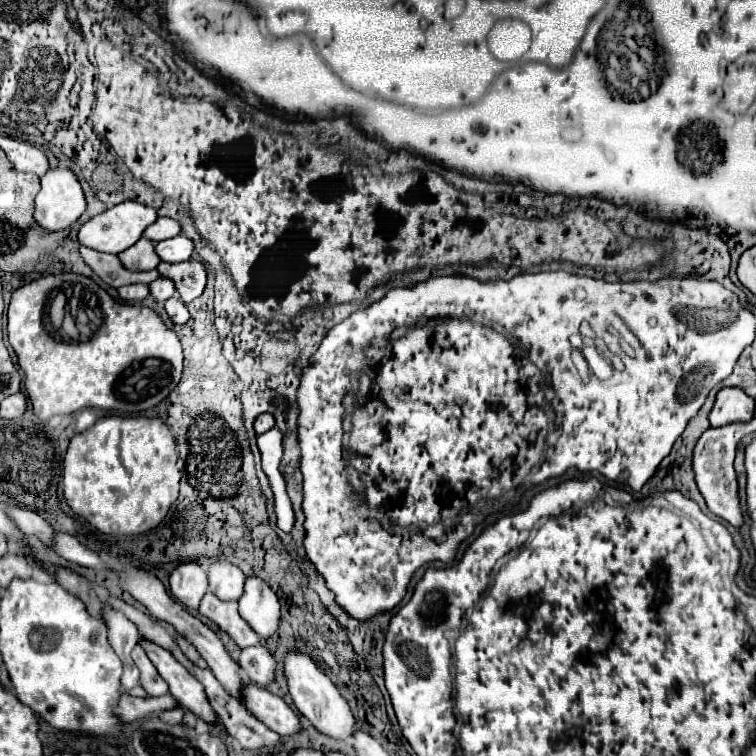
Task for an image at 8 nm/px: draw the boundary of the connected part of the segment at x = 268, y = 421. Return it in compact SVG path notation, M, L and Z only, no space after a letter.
M259 415L255 419L253 427L255 427L255 433L265 433L265 431L269 431L269 429L275 427L275 419L271 415Z

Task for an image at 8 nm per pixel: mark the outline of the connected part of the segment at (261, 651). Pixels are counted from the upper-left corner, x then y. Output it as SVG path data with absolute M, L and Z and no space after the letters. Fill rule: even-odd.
M265 645L243 649L239 665L249 673L249 679L253 683L257 683L257 685L265 687L275 679L277 661L275 661L275 657L269 653L269 649Z

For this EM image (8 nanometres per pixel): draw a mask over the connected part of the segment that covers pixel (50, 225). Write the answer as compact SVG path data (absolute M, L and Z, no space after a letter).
M65 167L49 169L41 177L41 191L35 199L35 221L45 231L61 231L79 219L85 205L77 177Z

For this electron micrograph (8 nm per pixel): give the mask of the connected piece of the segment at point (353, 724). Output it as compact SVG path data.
M299 651L287 653L285 655L285 675L287 675L289 693L293 697L295 707L313 723L317 731L321 731L327 737L339 739L339 741L347 741L353 737L353 733L357 731L357 719L353 717L349 703L341 697L341 693L329 681L329 677L313 663L313 659L309 659L307 655Z

